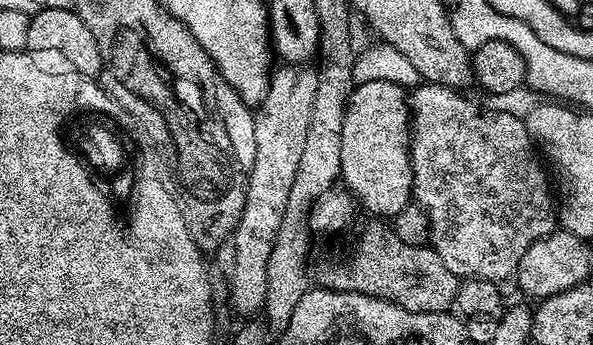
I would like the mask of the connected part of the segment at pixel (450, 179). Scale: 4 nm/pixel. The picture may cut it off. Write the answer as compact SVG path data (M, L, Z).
M427 82L411 89L408 110L412 129L412 194L428 216L430 247L442 258L450 274L469 280L482 278L494 282L501 292L511 293L522 254L558 228L554 188L548 185L545 161L538 155L523 119L496 108L483 108L455 88Z

